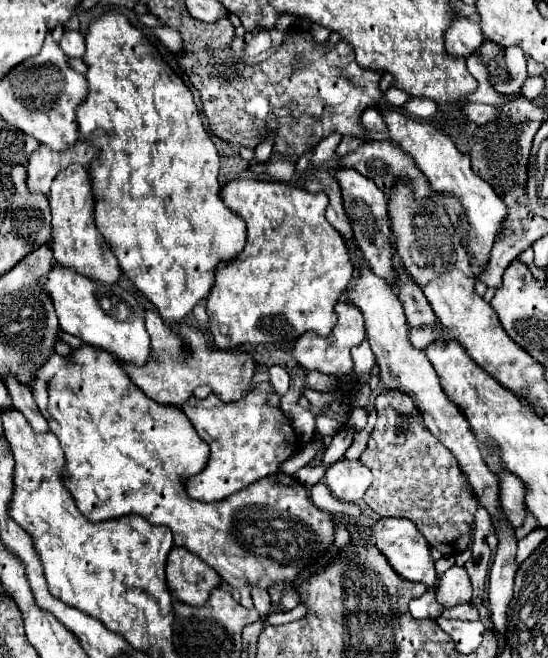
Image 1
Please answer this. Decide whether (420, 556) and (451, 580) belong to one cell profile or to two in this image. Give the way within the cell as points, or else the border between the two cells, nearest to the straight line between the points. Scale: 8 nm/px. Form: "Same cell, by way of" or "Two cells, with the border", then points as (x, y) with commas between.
Two cells, with the border (438, 575), (438, 584), (436, 586), (437, 600), (443, 606), (445, 606), (445, 608)

